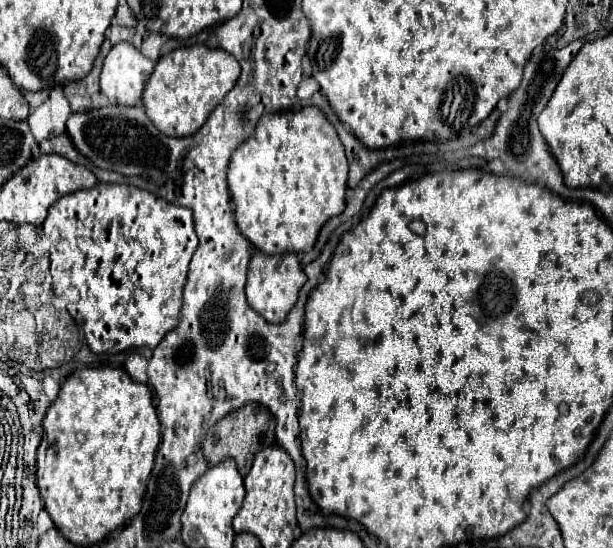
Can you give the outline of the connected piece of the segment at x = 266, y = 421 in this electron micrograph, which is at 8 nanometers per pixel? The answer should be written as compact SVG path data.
M246 403L244 407L236 409L236 411L230 411L226 417L222 417L216 425L210 427L210 431L206 433L206 439L202 443L202 453L206 457L206 461L210 465L216 465L220 461L224 461L226 457L234 459L236 465L238 465L238 471L242 477L246 477L246 473L250 471L252 467L252 459L254 455L264 449L264 447L270 447L276 443L276 419L274 415L268 411L268 407L264 407L262 403Z

